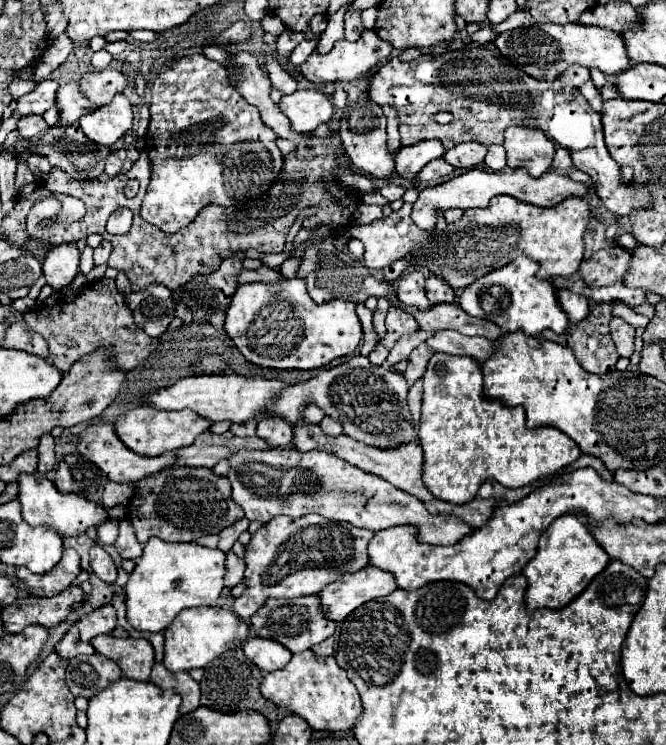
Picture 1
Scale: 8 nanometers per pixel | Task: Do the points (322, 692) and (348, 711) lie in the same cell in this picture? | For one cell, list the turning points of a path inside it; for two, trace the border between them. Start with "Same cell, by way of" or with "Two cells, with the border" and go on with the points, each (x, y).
Same cell, by way of (336, 701)

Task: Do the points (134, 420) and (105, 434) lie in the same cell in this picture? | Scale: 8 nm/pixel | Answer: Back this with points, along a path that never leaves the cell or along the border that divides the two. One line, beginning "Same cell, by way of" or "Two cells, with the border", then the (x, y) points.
Two cells, with the border (114, 424), (115, 433), (117, 433), (119, 439), (129, 449), (132, 449), (139, 455), (156, 457), (169, 451), (177, 450)

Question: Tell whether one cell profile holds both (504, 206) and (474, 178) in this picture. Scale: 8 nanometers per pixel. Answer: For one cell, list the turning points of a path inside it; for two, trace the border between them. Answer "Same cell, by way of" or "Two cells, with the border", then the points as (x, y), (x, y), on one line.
Two cells, with the border (464, 212), (469, 209), (488, 207), (490, 200), (495, 195), (508, 195), (516, 200), (530, 203), (540, 208), (549, 208), (559, 204)

